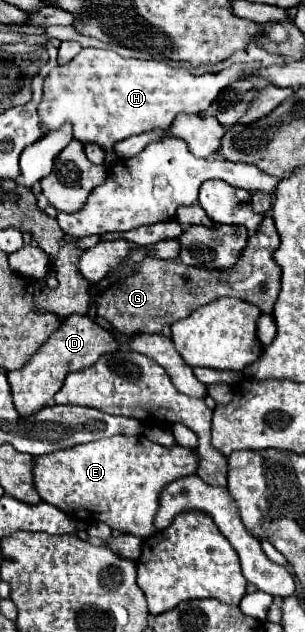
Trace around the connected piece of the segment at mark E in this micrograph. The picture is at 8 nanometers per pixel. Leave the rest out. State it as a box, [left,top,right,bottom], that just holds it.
[33,435,197,539]

